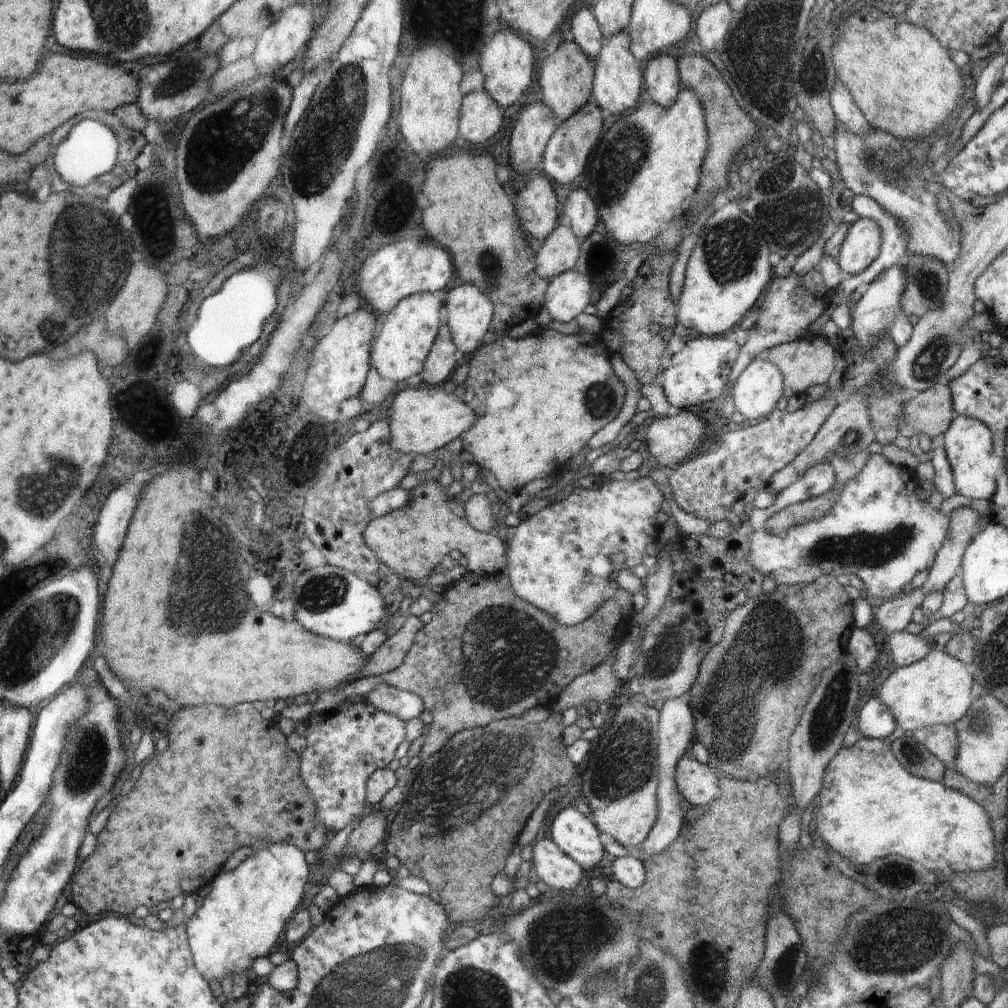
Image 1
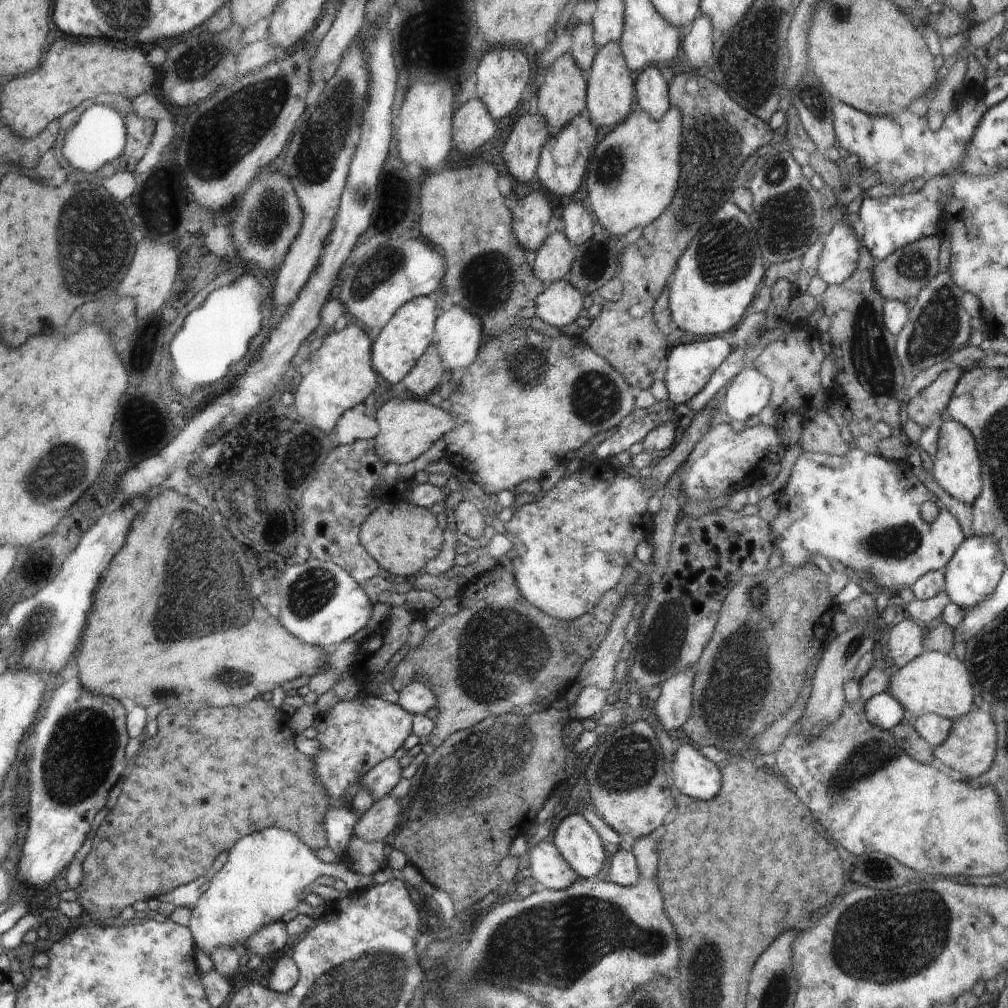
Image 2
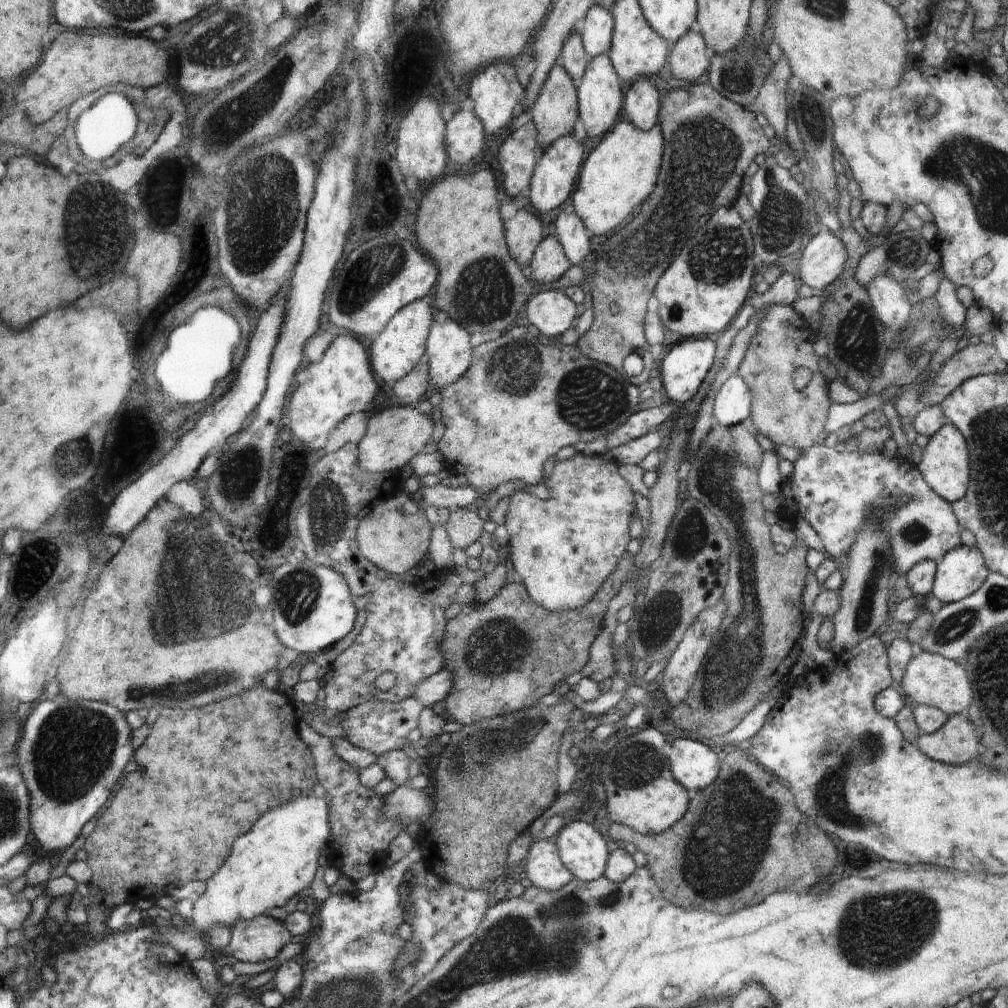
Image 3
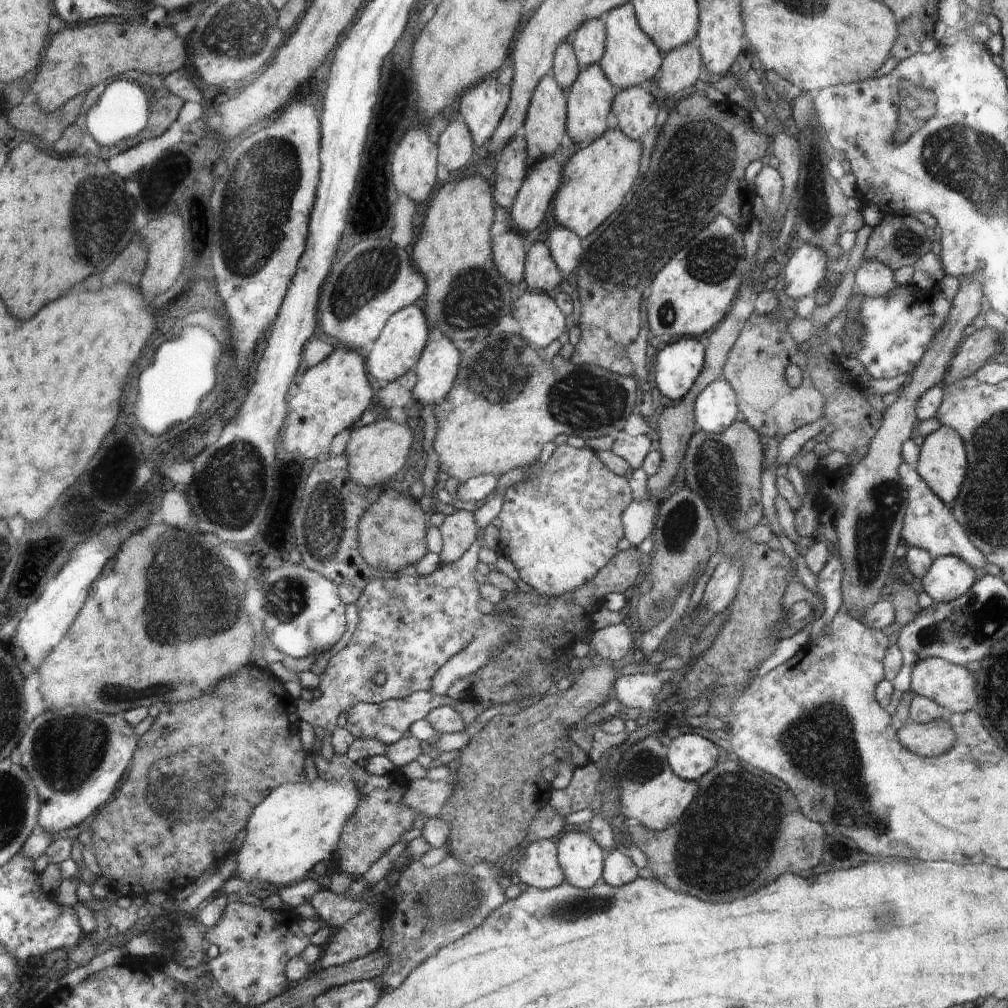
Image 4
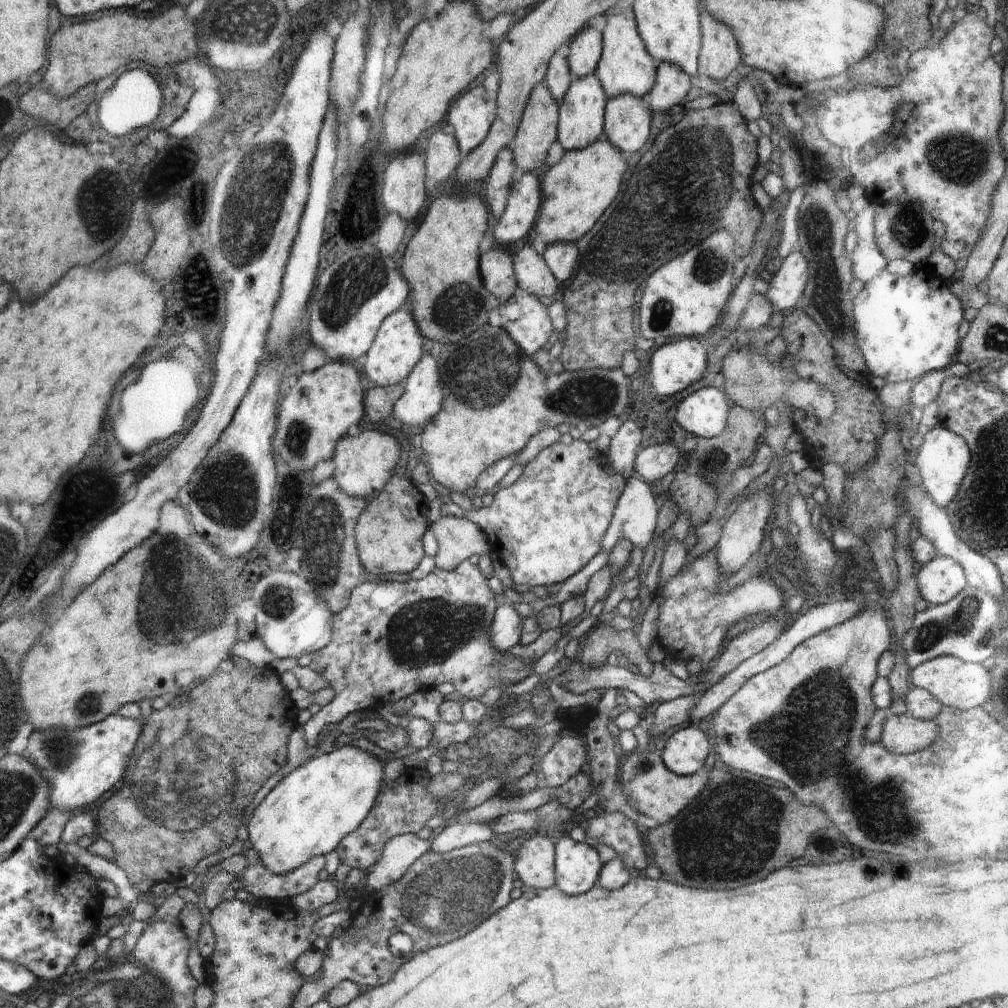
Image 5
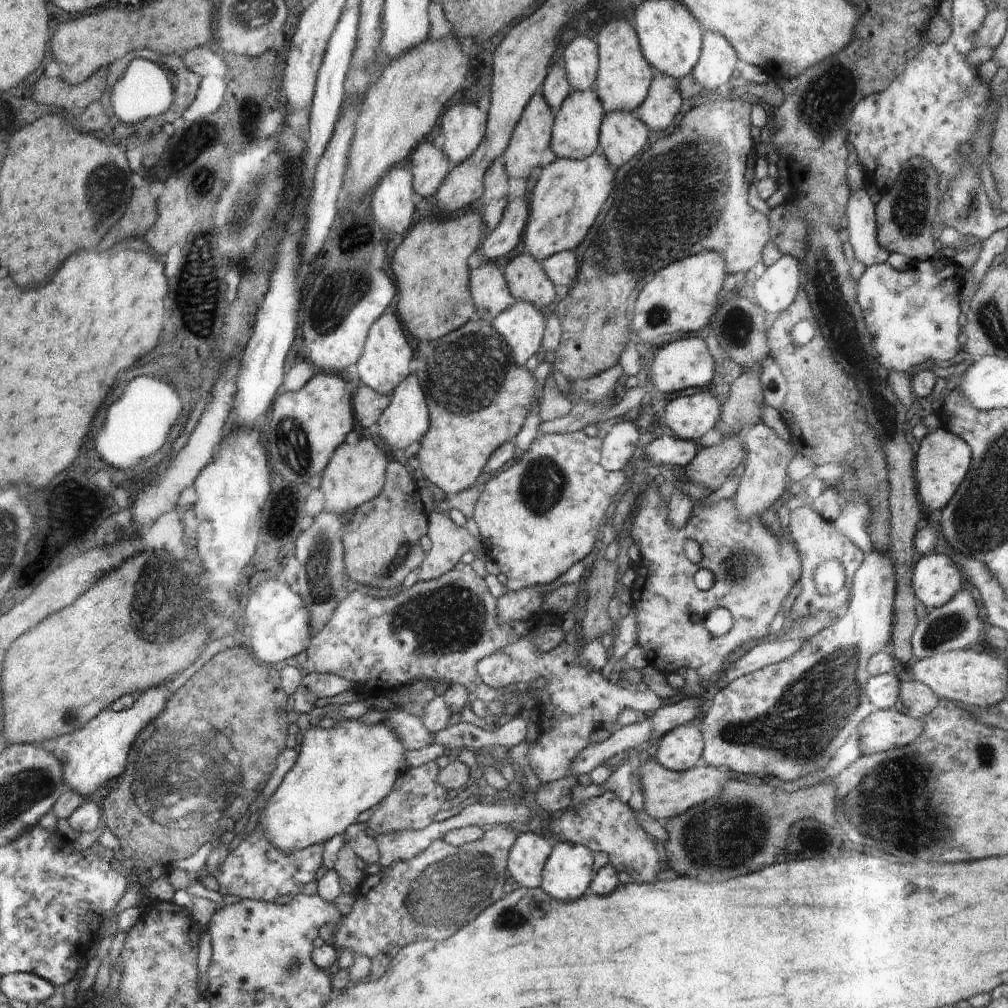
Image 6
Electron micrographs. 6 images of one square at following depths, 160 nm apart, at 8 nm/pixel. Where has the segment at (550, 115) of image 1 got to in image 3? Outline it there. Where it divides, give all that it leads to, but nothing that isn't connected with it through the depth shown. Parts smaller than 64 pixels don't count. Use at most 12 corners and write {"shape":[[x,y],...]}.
{"shape":[[537,128],[515,129],[499,149],[510,196],[531,184],[538,156]]}

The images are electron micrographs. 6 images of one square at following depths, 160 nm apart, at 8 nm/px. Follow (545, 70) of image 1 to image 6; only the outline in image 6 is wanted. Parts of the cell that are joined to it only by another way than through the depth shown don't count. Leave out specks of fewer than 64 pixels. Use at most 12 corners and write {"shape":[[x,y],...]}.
{"shape":[[547,99],[528,102],[502,159],[510,178],[528,179],[550,146]]}

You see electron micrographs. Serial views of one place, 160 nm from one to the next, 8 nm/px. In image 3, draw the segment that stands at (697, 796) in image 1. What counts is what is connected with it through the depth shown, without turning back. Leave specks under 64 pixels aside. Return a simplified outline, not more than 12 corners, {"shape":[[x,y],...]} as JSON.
{"shape":[[691,739],[667,749],[676,782],[689,792],[712,784],[715,750]]}

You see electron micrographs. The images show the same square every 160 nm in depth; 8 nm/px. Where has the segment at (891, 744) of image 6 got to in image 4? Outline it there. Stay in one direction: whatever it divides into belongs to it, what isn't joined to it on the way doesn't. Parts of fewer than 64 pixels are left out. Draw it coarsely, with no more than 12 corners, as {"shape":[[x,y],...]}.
{"shape":[[946,719],[899,724],[900,742],[914,754],[939,757],[955,745]]}

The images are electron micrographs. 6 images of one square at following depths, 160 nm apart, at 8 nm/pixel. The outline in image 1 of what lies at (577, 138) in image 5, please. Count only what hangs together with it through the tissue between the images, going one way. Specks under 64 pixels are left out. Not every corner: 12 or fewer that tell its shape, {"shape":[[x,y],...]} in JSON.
{"shape":[[620,30],[596,61],[594,102],[608,114],[642,94],[631,35]]}

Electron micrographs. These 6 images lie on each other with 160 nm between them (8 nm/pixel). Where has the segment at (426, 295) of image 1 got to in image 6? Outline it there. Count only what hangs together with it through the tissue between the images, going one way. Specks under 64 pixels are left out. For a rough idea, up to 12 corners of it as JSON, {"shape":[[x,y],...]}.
{"shape":[[392,311],[370,326],[356,363],[364,385],[392,393],[412,348]]}

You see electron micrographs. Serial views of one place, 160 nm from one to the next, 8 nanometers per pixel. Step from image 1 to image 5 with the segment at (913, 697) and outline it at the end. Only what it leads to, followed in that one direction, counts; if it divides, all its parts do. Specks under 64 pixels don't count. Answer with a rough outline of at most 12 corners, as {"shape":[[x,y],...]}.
{"shape":[[942,655],[909,670],[942,705],[982,707],[990,671]]}

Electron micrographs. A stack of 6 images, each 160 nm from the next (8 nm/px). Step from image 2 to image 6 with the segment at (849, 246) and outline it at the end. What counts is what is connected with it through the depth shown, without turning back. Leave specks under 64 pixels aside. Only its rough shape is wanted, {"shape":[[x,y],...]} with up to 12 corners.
{"shape":[[782,255],[750,297],[766,314],[788,310],[802,288],[798,261]]}

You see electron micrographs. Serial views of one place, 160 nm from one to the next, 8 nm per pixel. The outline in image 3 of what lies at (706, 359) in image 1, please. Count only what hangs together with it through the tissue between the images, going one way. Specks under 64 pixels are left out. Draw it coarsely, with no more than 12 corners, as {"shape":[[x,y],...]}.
{"shape":[[688,339],[665,355],[663,394],[688,402],[708,376],[717,345]]}

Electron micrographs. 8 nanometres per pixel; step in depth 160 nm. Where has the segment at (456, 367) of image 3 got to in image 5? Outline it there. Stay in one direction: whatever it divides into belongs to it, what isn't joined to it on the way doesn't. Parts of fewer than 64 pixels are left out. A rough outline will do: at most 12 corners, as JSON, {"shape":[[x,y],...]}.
{"shape":[[425,354],[403,382],[402,428],[442,404],[439,358]]}

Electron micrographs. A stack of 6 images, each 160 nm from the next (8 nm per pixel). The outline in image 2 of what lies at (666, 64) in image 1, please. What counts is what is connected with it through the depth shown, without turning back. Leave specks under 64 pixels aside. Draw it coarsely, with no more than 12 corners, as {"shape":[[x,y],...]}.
{"shape":[[658,68],[637,81],[638,109],[664,117],[668,86]]}

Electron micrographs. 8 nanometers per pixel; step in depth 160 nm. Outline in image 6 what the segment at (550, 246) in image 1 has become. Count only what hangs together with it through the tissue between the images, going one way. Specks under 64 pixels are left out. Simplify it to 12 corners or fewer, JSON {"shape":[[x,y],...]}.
{"shape":[[524,249],[505,278],[516,300],[542,308],[556,298],[542,263]]}

